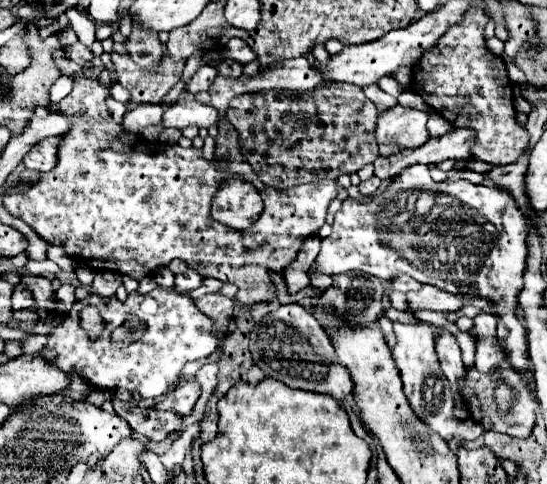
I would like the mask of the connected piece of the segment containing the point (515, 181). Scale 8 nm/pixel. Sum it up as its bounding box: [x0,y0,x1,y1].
[486,151,528,211]

